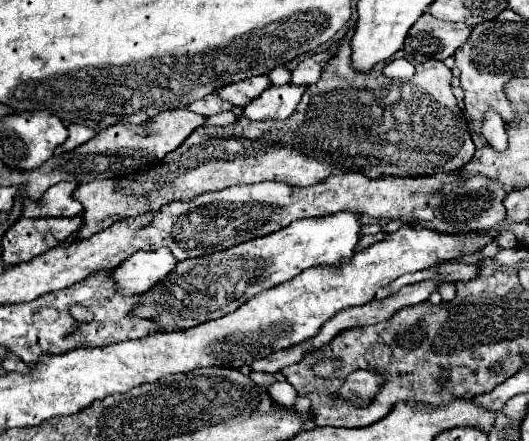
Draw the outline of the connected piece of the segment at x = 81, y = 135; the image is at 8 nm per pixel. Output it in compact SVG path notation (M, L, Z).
M70 124L70 126L68 126L68 132L70 132L68 140L56 148L56 154L70 152L70 150L78 148L80 144L86 144L88 140L92 140L92 136L96 136L96 132L94 132L94 130L90 130L90 128L86 128L86 126L82 126L82 124Z

